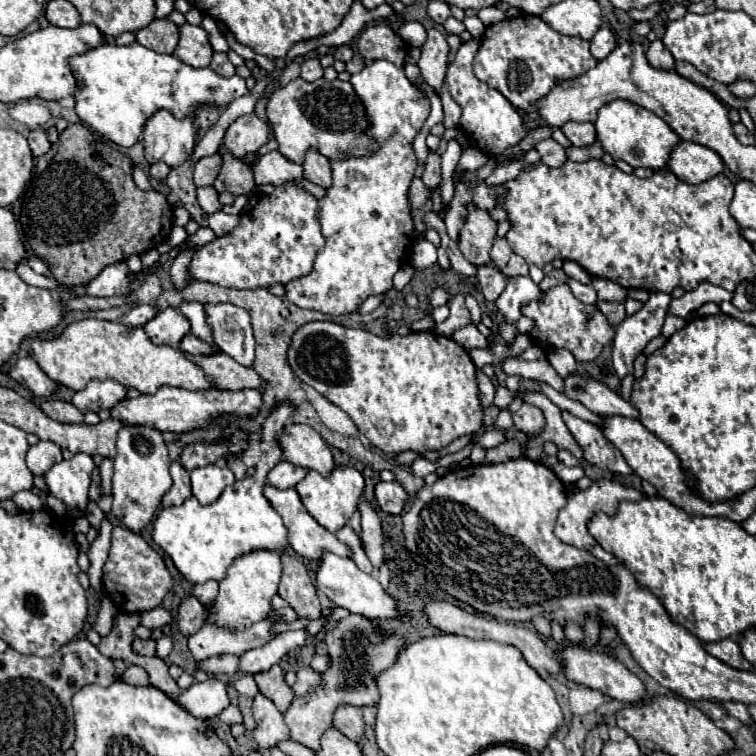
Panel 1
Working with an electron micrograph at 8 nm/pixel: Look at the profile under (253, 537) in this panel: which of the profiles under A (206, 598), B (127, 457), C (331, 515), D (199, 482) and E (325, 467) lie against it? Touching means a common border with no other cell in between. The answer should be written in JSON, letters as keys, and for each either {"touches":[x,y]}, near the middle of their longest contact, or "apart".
{"A":{"touches":[207,580]},"B":{"touches":[155,515]},"C":"apart","D":{"touches":[217,497]},"E":{"touches":[279,441]}}

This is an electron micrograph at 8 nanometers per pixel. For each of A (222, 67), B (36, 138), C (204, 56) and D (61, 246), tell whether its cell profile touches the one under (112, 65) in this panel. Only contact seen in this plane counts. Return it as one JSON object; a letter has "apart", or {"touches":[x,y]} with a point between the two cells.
{"A":{"touches":[219,73]},"B":"apart","C":{"touches":[189,64]},"D":{"touches":[94,131]}}

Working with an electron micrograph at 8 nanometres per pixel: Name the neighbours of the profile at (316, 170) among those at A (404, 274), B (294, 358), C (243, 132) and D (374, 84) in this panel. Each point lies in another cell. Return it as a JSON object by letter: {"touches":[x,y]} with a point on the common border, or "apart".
{"A":"apart","B":"apart","C":"apart","D":{"touches":[331,175]}}

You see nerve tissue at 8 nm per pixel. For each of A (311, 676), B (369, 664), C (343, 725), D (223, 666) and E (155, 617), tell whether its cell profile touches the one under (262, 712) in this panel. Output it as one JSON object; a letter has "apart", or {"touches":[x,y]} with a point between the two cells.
{"A":"apart","B":{"touches":[286,725]},"C":"apart","D":"apart","E":"apart"}

